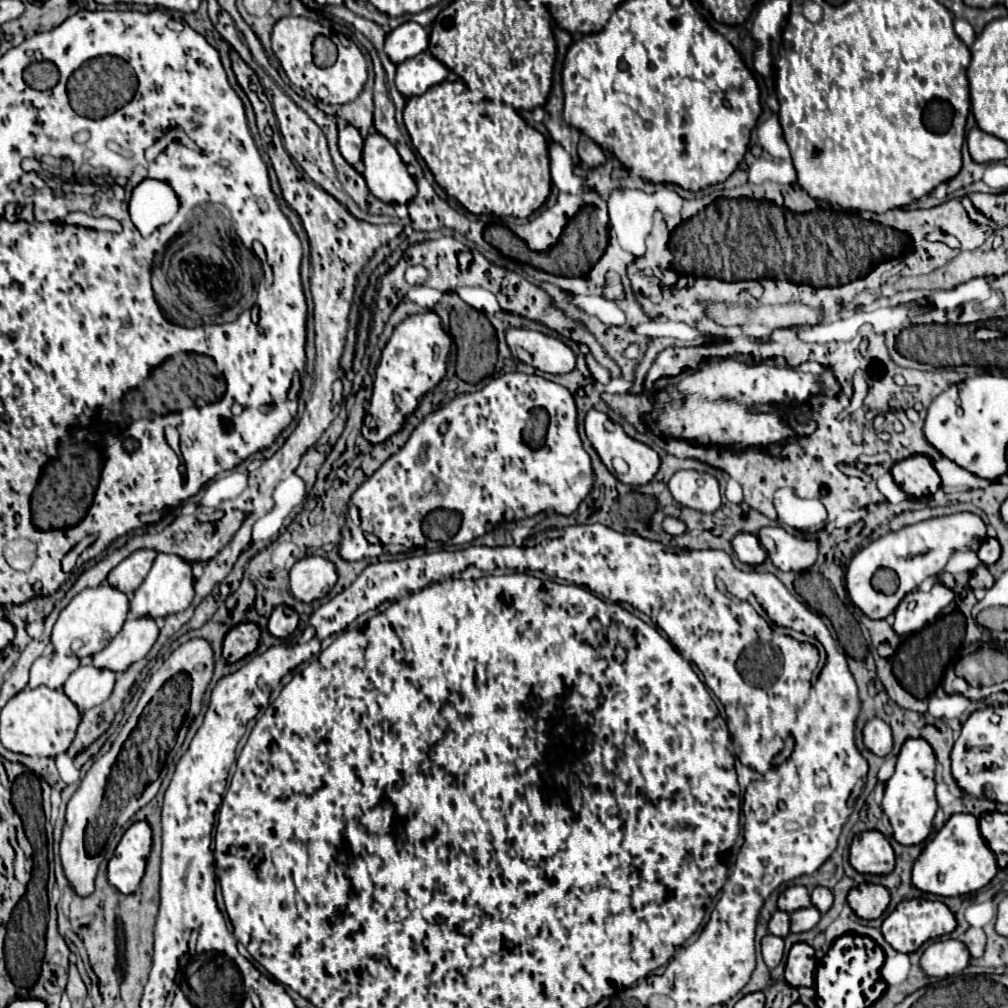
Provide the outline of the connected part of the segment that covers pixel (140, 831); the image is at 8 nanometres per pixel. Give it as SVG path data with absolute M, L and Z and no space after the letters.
M147 821L133 823L121 837L115 855L109 861L109 883L121 893L133 893L145 873L147 855L151 849L151 827Z

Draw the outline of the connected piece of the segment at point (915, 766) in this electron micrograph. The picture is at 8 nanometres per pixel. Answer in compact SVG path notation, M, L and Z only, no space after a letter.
M917 737L917 739L907 739L897 755L895 771L885 783L885 795L883 795L883 811L889 817L889 823L893 827L893 837L901 845L917 845L923 843L931 831L931 821L937 811L937 801L935 801L935 781L933 781L933 771L935 771L935 753L931 745Z

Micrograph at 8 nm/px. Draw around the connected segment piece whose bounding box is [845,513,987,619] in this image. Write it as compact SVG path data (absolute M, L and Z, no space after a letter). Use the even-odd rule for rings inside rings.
M955 513L947 517L935 517L935 519L927 519L927 521L903 527L899 531L887 533L853 555L851 563L847 565L847 575L845 575L847 593L851 601L867 617L885 619L887 615L895 611L895 607L907 593L915 591L927 577L939 575L955 551L967 551L967 549L977 551L981 541L985 541L985 537L987 537L985 523L973 513ZM879 567L893 569L899 575L901 585L893 595L883 595L881 591L873 589L871 577Z

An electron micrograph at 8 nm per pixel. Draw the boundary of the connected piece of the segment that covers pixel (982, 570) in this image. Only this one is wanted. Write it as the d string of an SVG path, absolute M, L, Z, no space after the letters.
M979 565L979 567L973 571L969 583L971 583L973 589L977 589L977 587L981 587L981 589L989 589L989 587L993 585L993 575L989 573L989 569L987 569L985 565Z

